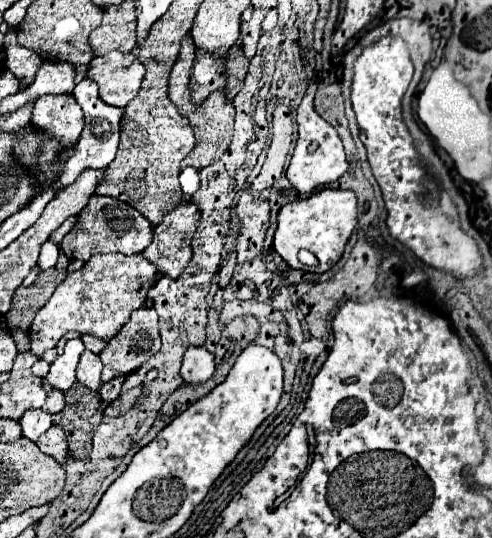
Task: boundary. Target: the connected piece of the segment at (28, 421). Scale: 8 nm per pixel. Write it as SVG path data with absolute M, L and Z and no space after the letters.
M26 410L22 414L22 418L18 420L20 426L22 426L22 436L30 438L32 442L36 442L38 436L44 434L52 426L50 414L44 414L44 416L42 414L44 412L40 412L40 410Z

